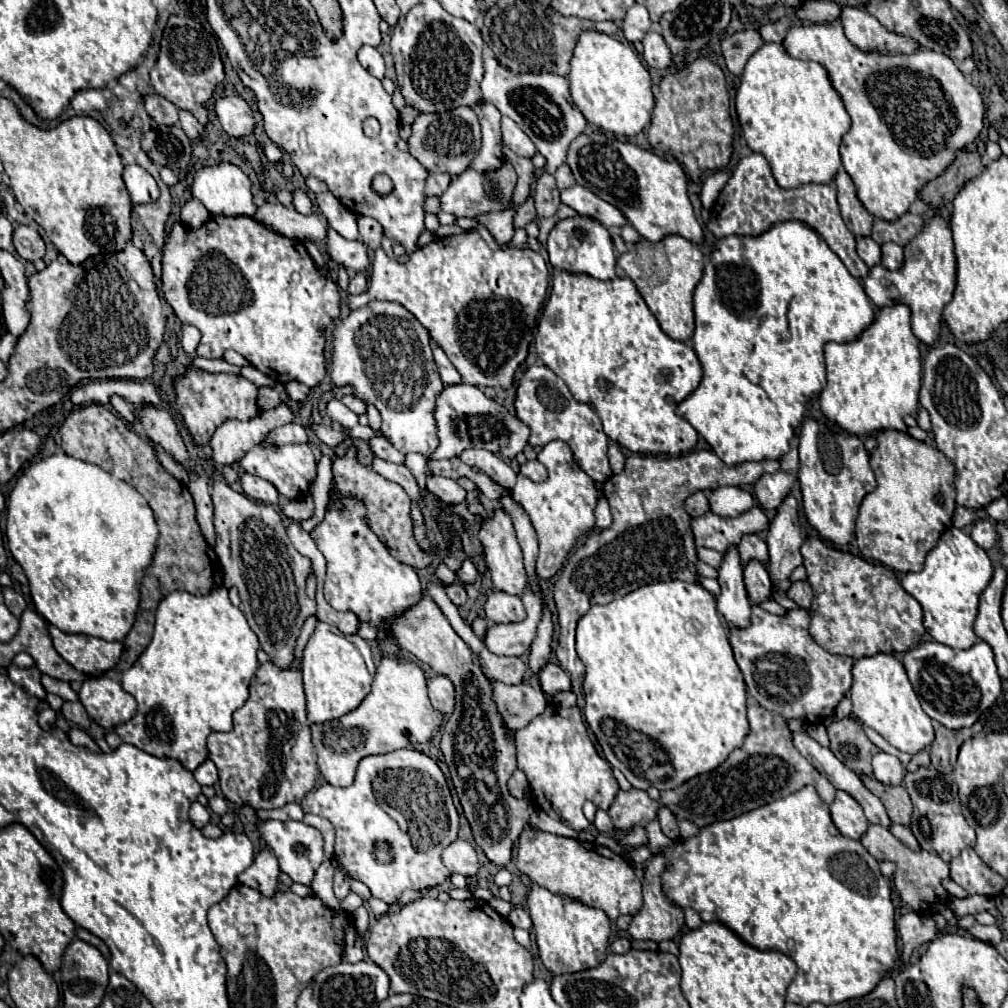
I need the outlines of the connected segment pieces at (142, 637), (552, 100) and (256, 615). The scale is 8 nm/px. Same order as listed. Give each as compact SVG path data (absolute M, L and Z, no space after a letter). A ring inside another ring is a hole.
M87 405L79 411L73 411L65 419L59 433L55 435L55 441L67 455L99 465L101 469L113 473L115 477L123 479L133 489L137 489L147 501L147 505L153 509L155 521L161 529L151 567L147 569L147 575L141 585L137 619L133 623L133 629L123 641L125 649L119 661L119 667L115 669L115 671L127 671L149 645L153 623L155 623L155 617L153 617L155 607L169 591L179 589L179 591L189 591L193 595L209 595L211 587L213 589L217 587L213 579L213 561L209 557L209 545L205 543L199 531L199 525L195 519L195 505L187 487L163 469L163 465L157 461L157 455L151 443L139 437L135 431L131 431L129 425L119 415L111 413L103 405ZM185 545L187 545L187 559L185 559ZM185 563L187 563L187 571L183 569Z
M485 57L485 77L481 81L481 91L483 97L501 111L501 115L511 117L535 143L537 151L547 159L547 165L541 169L543 173L555 173L557 167L565 163L571 141L587 127L583 113L569 101L569 81L561 75L513 73L507 71L495 57Z
M213 481L209 493L215 505L215 553L225 573L225 587L239 589L241 611L269 659L289 667L303 621L315 615L315 601L305 593L305 581L313 573L311 559L295 551L281 515L271 505L233 491L225 481Z

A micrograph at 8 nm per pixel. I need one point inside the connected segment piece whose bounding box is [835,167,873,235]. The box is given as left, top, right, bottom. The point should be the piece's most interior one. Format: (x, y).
(859, 220)

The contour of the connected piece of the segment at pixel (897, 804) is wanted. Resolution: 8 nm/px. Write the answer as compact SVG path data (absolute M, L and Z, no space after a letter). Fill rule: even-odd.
M861 775L861 781L873 795L877 795L881 799L881 803L885 805L887 815L893 823L909 825L913 807L911 807L907 791L901 785L895 785L895 787L893 785L883 785L881 781L877 781L875 777L869 777L869 775Z

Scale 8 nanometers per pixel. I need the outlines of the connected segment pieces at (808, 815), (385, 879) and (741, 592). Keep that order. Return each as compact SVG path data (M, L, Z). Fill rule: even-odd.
M813 785L803 787L801 791L795 791L783 799L777 799L773 803L767 803L759 809L753 809L749 813L743 813L735 819L729 821L719 821L713 823L711 827L703 827L697 837L691 837L687 841L677 841L673 847L665 849L663 855L669 859L671 867L663 875L663 891L667 897L679 905L679 907L693 907L699 911L703 921L721 921L727 927L731 927L745 943L757 947L757 949L777 949L785 955L789 955L797 967L797 979L787 987L787 1001L809 1007L813 1001L819 1001L823 1005L831 1003L843 1003L847 999L863 997L875 989L875 985L885 977L887 971L895 967L895 961L899 959L899 949L897 949L897 929L895 929L895 907L891 903L891 885L889 881L879 873L879 863L877 859L855 839L849 839L839 833L835 823L831 821L829 815L829 805L817 795Z
M397 749L385 755L369 755L361 759L351 787L333 787L323 783L319 789L305 795L301 807L305 813L325 817L333 823L337 833L335 859L349 871L351 877L363 881L371 889L373 897L379 897L389 905L395 903L407 889L427 893L429 889L445 883L451 875L441 861L441 851L457 839L459 815L443 771L435 759L421 751ZM379 851L387 851L389 857L377 857Z
M737 545L727 547L717 581L721 585L721 595L717 597L717 611L725 617L729 627L745 627L751 615L751 601L743 583L743 565Z

